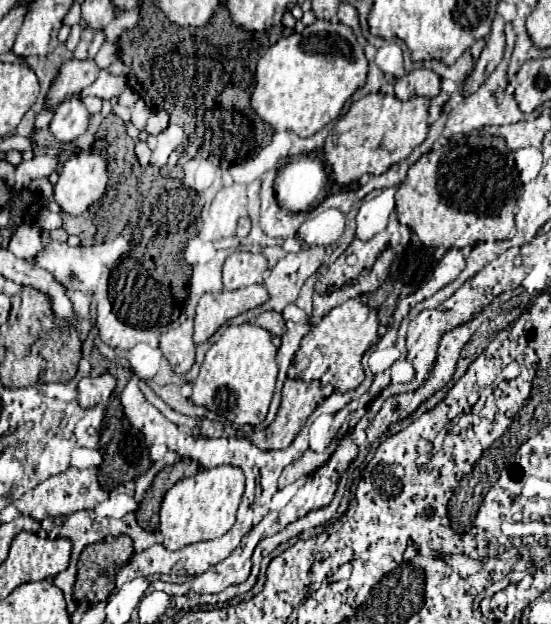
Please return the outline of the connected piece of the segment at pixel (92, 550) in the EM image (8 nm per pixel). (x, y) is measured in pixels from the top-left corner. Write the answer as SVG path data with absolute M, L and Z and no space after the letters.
M128 536L86 546L78 560L74 598L90 604L106 600L114 590L116 574L130 560L130 556L132 540Z

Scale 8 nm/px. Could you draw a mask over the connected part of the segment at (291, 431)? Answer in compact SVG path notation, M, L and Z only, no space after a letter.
M286 380L276 420L260 432L250 434L250 442L260 450L284 450L292 444L310 414L320 402L320 384Z

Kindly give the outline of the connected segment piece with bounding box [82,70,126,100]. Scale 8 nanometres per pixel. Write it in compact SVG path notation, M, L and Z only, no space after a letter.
M102 70L98 80L92 86L88 86L86 90L82 90L82 96L96 96L102 100L110 100L110 98L122 94L124 90L126 90L126 78L112 76L106 70Z

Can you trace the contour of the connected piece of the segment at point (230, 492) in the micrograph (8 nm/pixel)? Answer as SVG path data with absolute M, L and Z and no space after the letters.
M236 466L200 470L192 478L176 482L164 496L160 508L160 534L166 550L180 550L188 544L224 536L236 522L236 510L244 492L244 474Z

